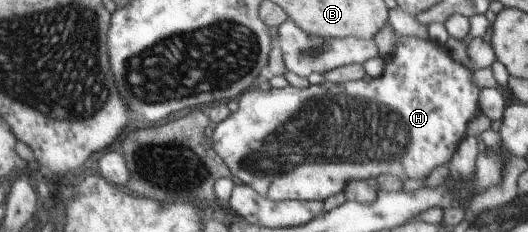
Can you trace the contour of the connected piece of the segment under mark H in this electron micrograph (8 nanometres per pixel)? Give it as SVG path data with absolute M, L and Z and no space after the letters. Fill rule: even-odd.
M399 36L396 38L393 53L386 62L384 73L380 77L368 80L368 82L364 78L344 84L332 84L325 81L323 84L309 85L306 88L287 86L272 88L268 91L261 91L257 87L250 89L250 92L241 96L239 109L217 125L212 139L216 152L229 164L233 176L240 178L244 185L251 186L263 198L287 203L293 201L318 202L318 200L326 200L342 194L344 188L353 180L367 180L375 177L381 181L385 176L394 176L394 178L398 178L398 186L408 178L424 182L438 166L450 164L458 142L466 134L468 120L474 118L478 112L478 96L480 96L480 88L476 84L470 86L470 70L466 66L462 66L460 62L456 62L442 46L438 46L436 41L416 38L416 36Z

